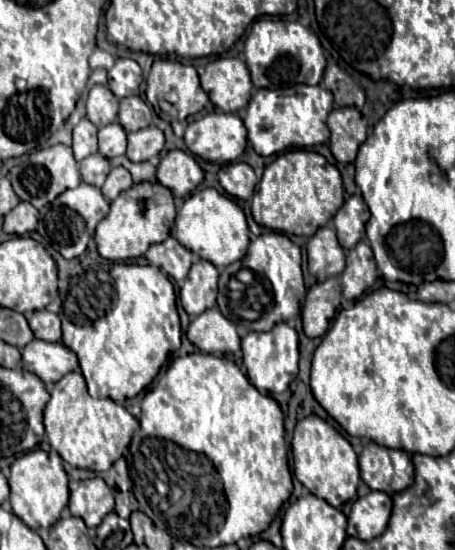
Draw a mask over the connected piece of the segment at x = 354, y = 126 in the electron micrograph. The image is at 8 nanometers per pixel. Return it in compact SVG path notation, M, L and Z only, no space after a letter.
M338 107L328 115L330 151L340 163L354 163L360 143L366 141L368 123L356 107Z

